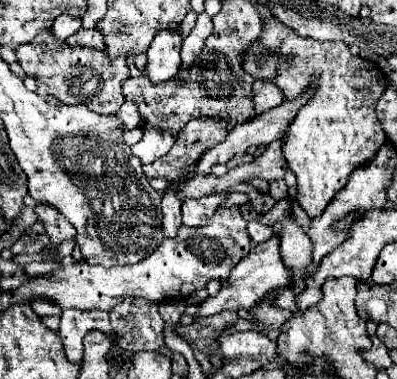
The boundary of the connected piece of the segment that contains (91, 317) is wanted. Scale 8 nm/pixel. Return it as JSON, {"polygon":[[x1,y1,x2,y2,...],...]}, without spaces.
{"polygon":[[65,308,61,312,59,336,65,346,65,354,73,362,81,362,83,358,83,336,89,330,101,330,109,339,115,334,109,326,109,314,103,310,75,310]]}

